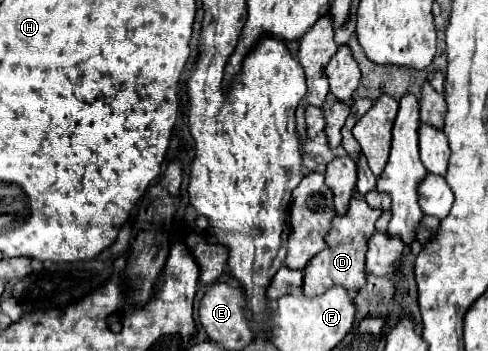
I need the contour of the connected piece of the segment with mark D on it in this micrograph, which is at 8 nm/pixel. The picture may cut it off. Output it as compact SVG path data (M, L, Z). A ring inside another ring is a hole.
M358 192L354 194L354 198L350 198L346 214L344 216L336 214L330 224L330 230L326 234L326 248L320 254L316 254L304 268L304 294L320 296L332 284L346 284L350 292L358 292L366 284L364 272L366 246L370 236L374 234L374 222L380 218L380 214L382 210L368 206L364 196L360 196Z

